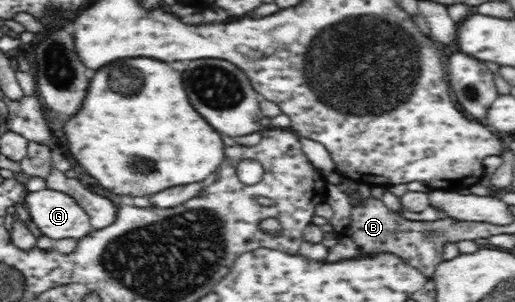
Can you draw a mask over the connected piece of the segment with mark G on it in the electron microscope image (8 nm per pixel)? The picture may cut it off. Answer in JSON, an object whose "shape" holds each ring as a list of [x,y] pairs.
{"shape":[[[41,189],[40,191],[25,192],[23,204],[28,206],[31,220],[36,223],[40,231],[51,240],[64,239],[84,239],[92,232],[93,226],[90,223],[89,214],[82,209],[78,202],[69,194],[51,189]]]}

